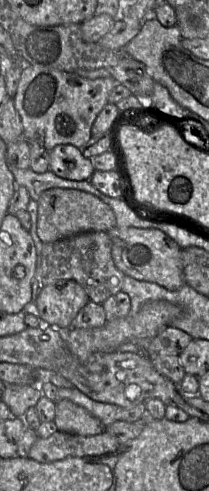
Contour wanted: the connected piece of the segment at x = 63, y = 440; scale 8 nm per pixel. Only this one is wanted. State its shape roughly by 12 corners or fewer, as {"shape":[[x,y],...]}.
{"shape":[[57,430],[39,437],[28,458],[107,455],[121,446],[106,431],[82,436]]}

